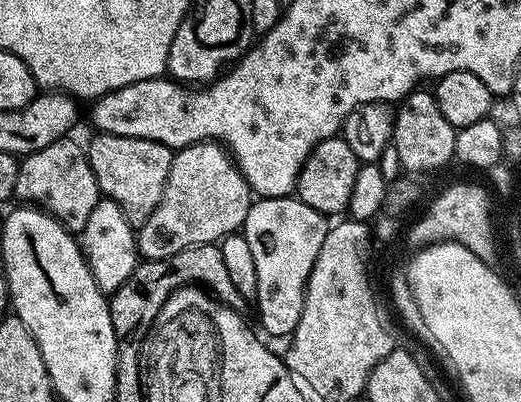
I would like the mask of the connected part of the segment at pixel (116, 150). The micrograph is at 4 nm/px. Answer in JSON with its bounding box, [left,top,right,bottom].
[86,134,175,230]

